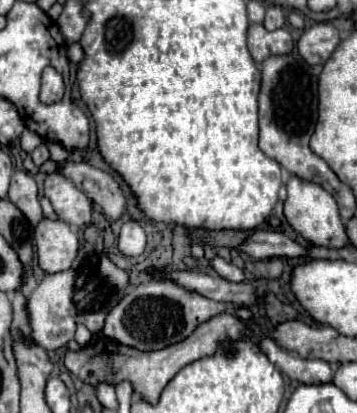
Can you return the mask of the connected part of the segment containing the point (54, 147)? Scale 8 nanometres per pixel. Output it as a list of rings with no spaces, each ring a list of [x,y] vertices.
[[[49,141],[49,143],[47,143],[47,149],[49,149],[49,153],[51,153],[51,159],[57,161],[57,163],[63,163],[63,161],[69,159],[69,151],[67,151],[61,143]]]

